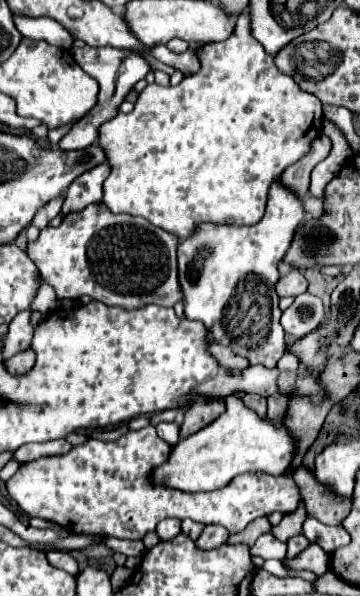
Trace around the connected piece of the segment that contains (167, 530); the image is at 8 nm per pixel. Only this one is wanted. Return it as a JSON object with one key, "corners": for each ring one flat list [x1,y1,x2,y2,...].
{"corners":[[166,518,166,520,158,522,156,532,158,532,160,540,172,540,180,532,180,522,174,518]]}

